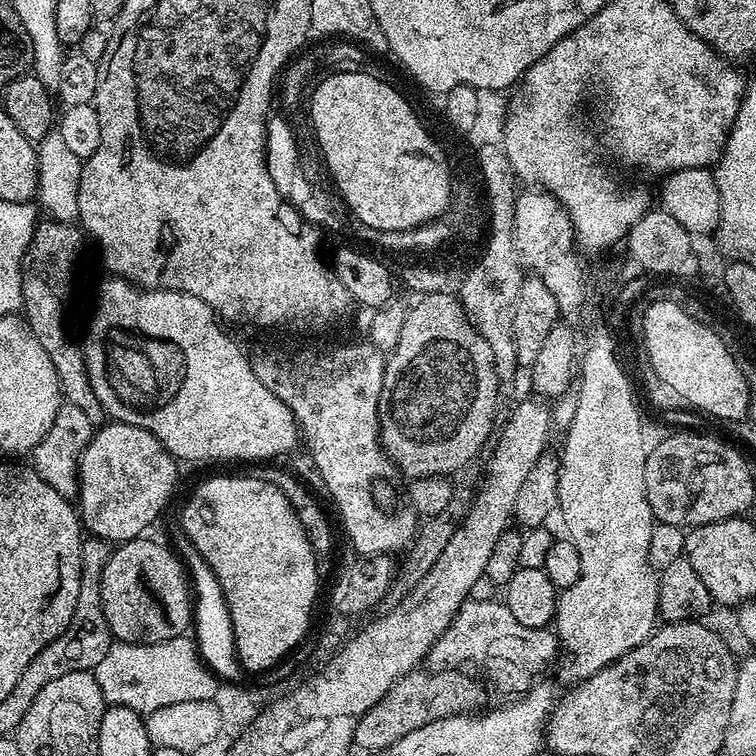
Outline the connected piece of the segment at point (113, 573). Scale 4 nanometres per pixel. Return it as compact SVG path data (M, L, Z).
M148 539L117 543L102 570L102 610L117 641L161 643L185 635L194 624L194 589L183 559L169 545Z

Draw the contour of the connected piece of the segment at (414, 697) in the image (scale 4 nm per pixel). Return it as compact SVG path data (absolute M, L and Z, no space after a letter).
M455 668L424 671L417 670L405 674L379 702L370 706L370 710L366 710L364 717L356 723L352 735L357 749L360 747L368 752L383 753L390 746L394 746L398 738L406 738L406 734L430 722L472 714L481 707L479 704L484 700L485 685L475 675Z

